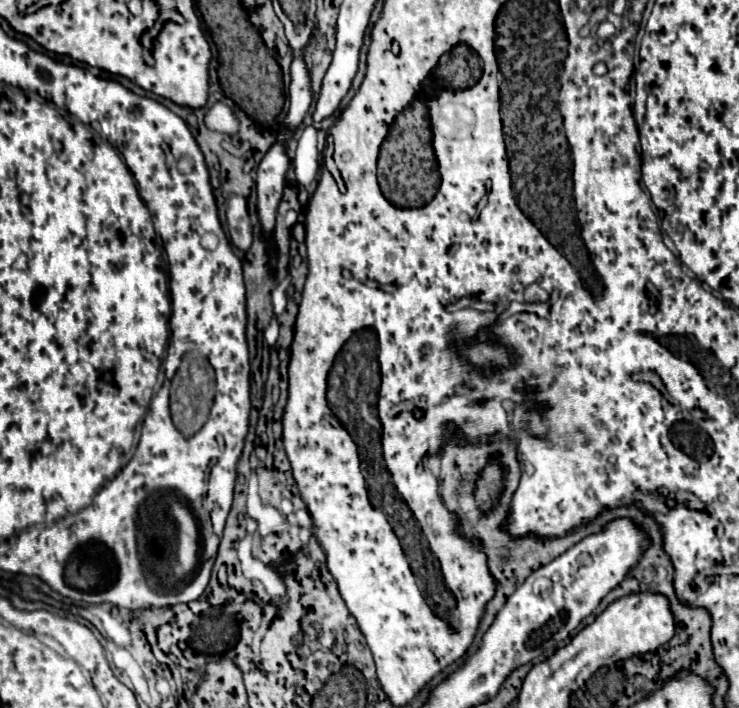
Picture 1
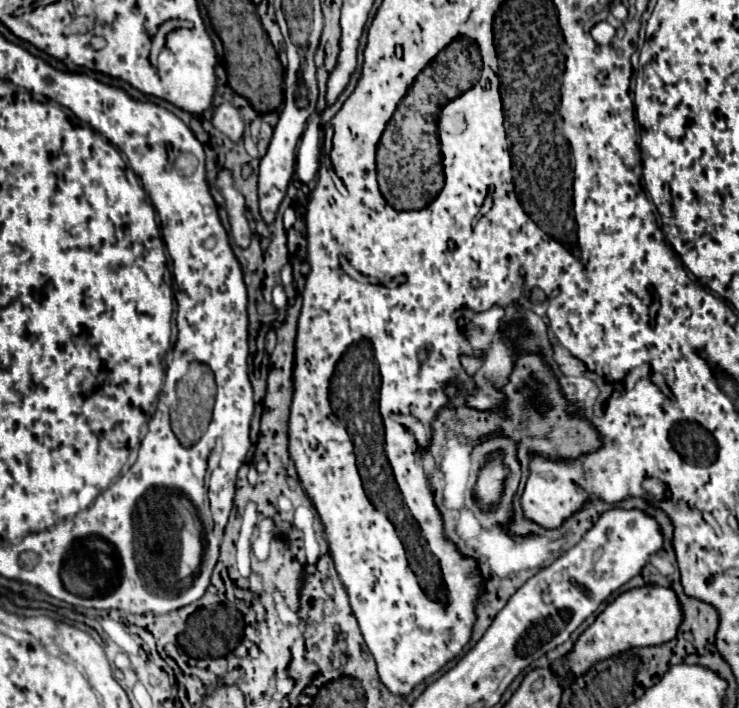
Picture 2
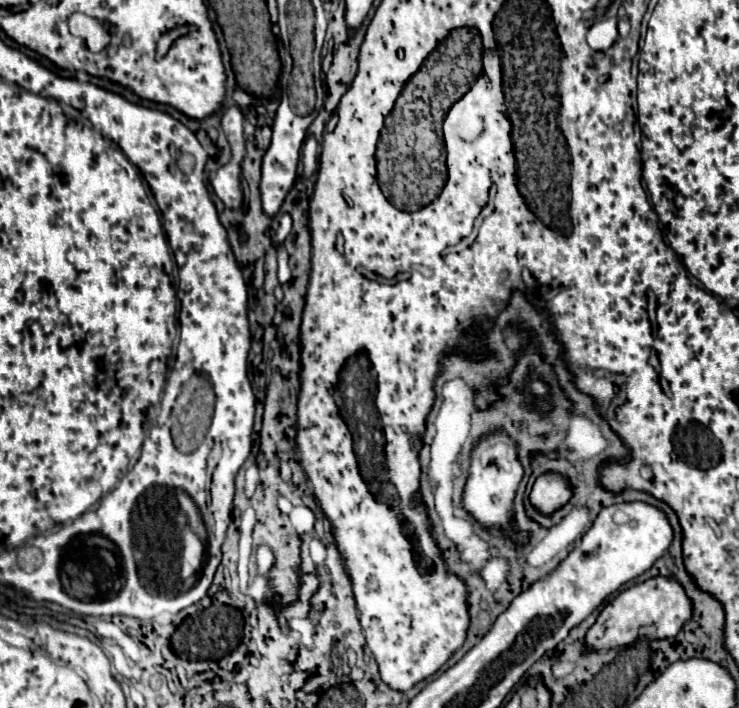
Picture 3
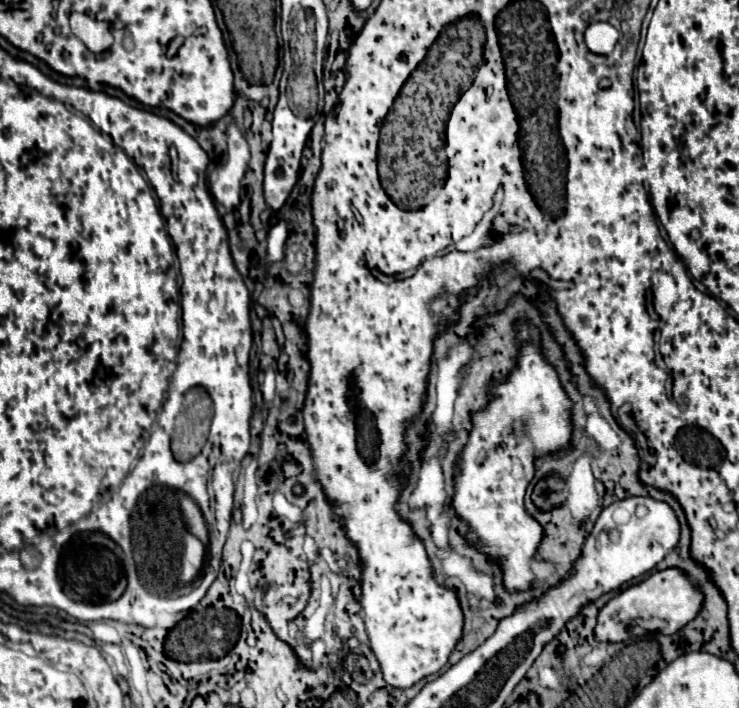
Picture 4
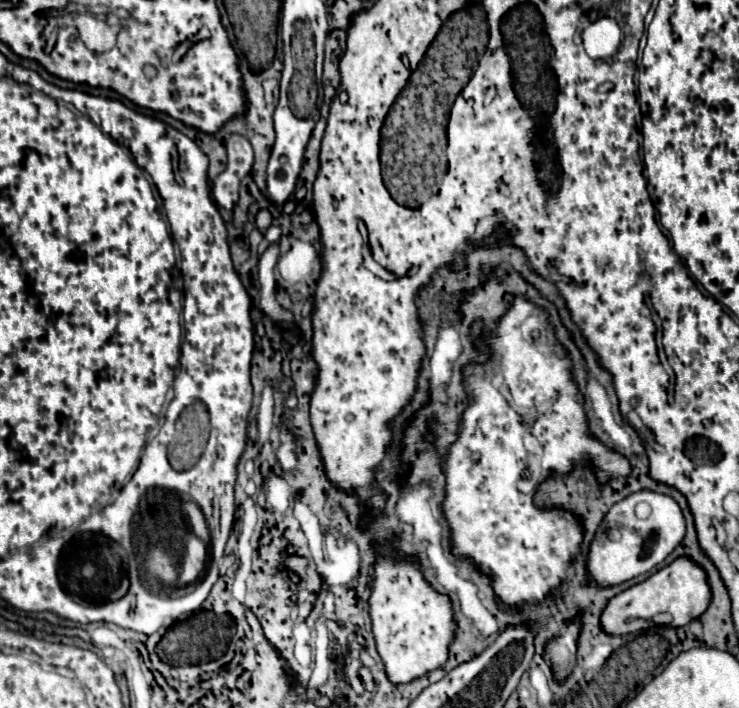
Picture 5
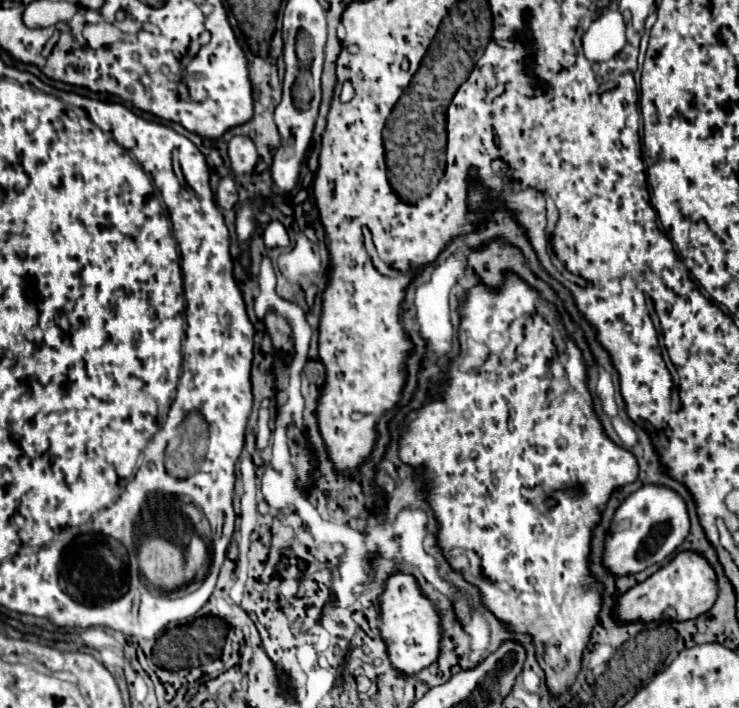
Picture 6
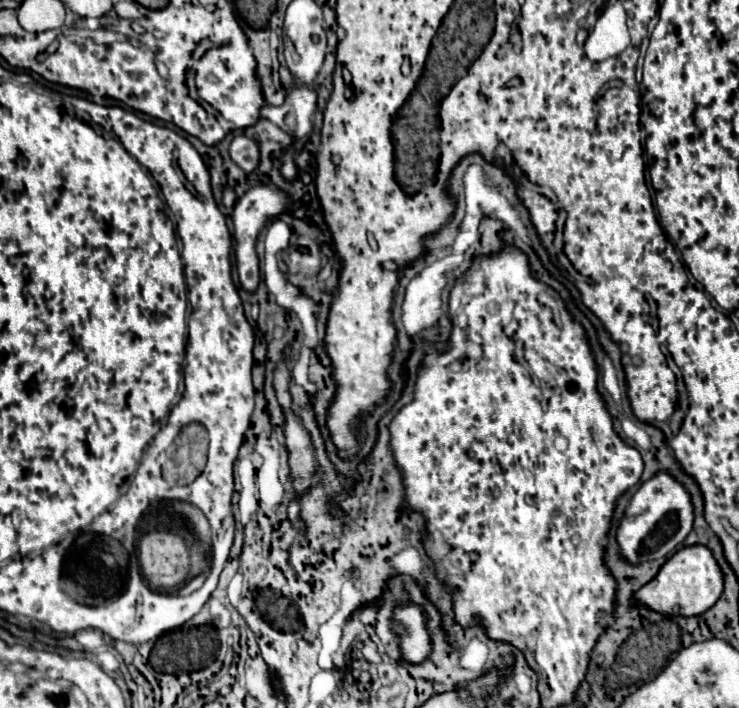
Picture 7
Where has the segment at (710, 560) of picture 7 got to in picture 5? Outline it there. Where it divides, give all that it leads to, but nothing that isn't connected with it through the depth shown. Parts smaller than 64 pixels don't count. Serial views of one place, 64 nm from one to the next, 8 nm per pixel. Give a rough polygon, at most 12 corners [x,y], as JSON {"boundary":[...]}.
{"boundary":[[688,556],[616,594],[604,632],[684,626],[708,610],[708,576]]}

